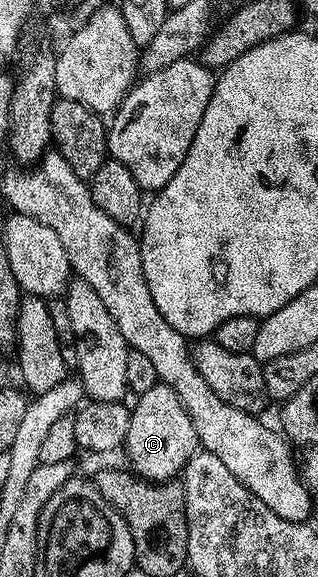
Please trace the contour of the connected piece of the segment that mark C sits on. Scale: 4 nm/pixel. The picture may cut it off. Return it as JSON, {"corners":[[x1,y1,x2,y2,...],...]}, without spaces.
{"corners":[[159,383,152,390,144,390,130,408,130,425,124,453,130,459,129,467,143,480,161,482,175,479,189,460,200,451,196,426,182,405,182,399,168,384]]}

